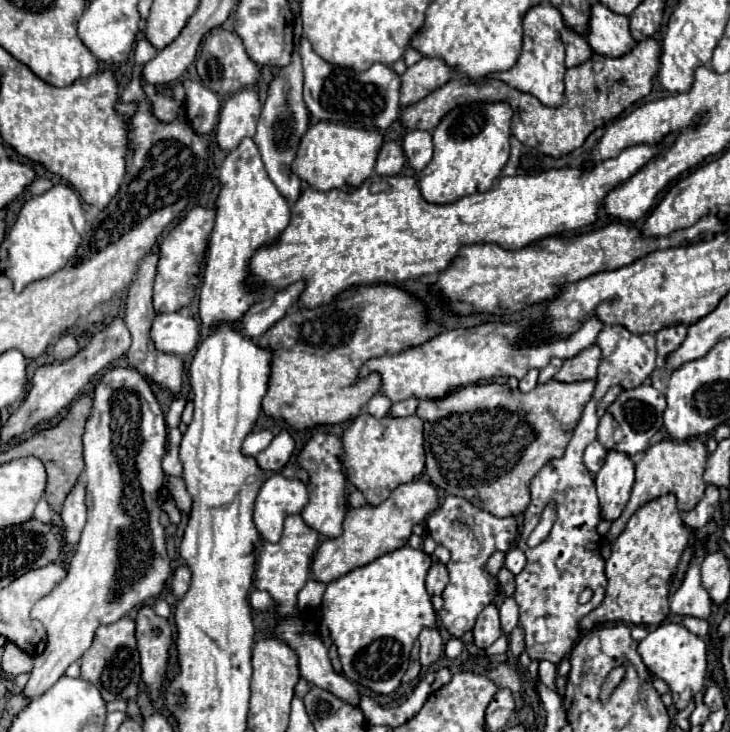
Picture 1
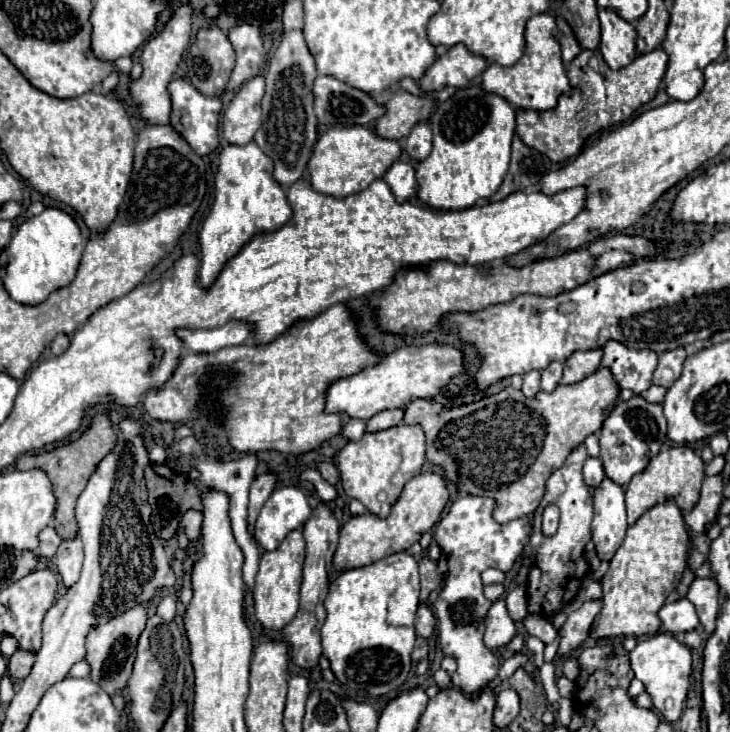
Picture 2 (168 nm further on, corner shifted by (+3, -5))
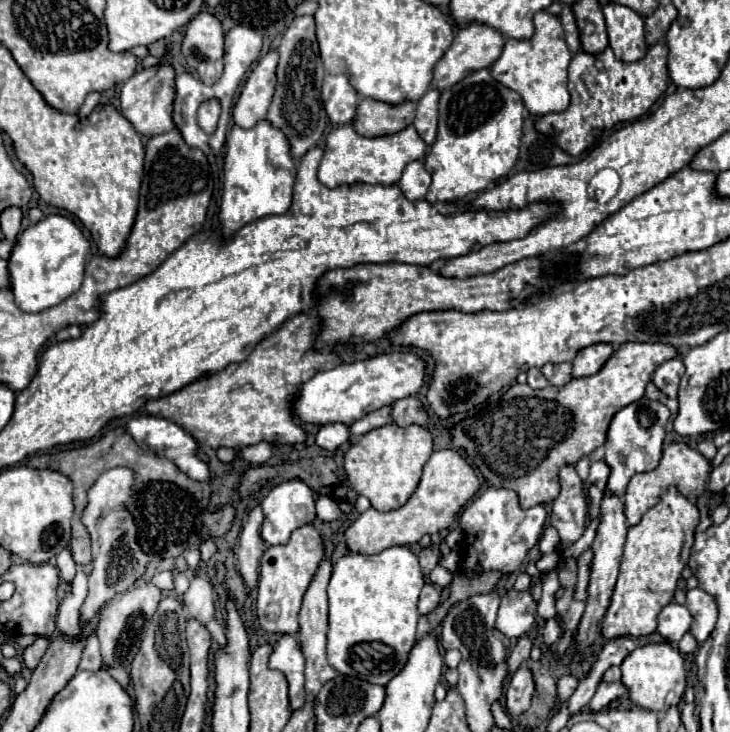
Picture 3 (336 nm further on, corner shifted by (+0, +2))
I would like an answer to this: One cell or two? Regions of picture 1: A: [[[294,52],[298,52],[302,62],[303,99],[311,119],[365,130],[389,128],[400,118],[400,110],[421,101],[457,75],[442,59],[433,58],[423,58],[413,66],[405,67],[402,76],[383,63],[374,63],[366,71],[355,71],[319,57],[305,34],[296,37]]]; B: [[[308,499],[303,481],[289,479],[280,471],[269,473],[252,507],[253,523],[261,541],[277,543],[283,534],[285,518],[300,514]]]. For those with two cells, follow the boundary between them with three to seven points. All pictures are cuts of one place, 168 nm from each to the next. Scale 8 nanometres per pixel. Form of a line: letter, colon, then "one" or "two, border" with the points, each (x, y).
A: two, border (400, 76), (398, 98), (400, 109)
B: one

